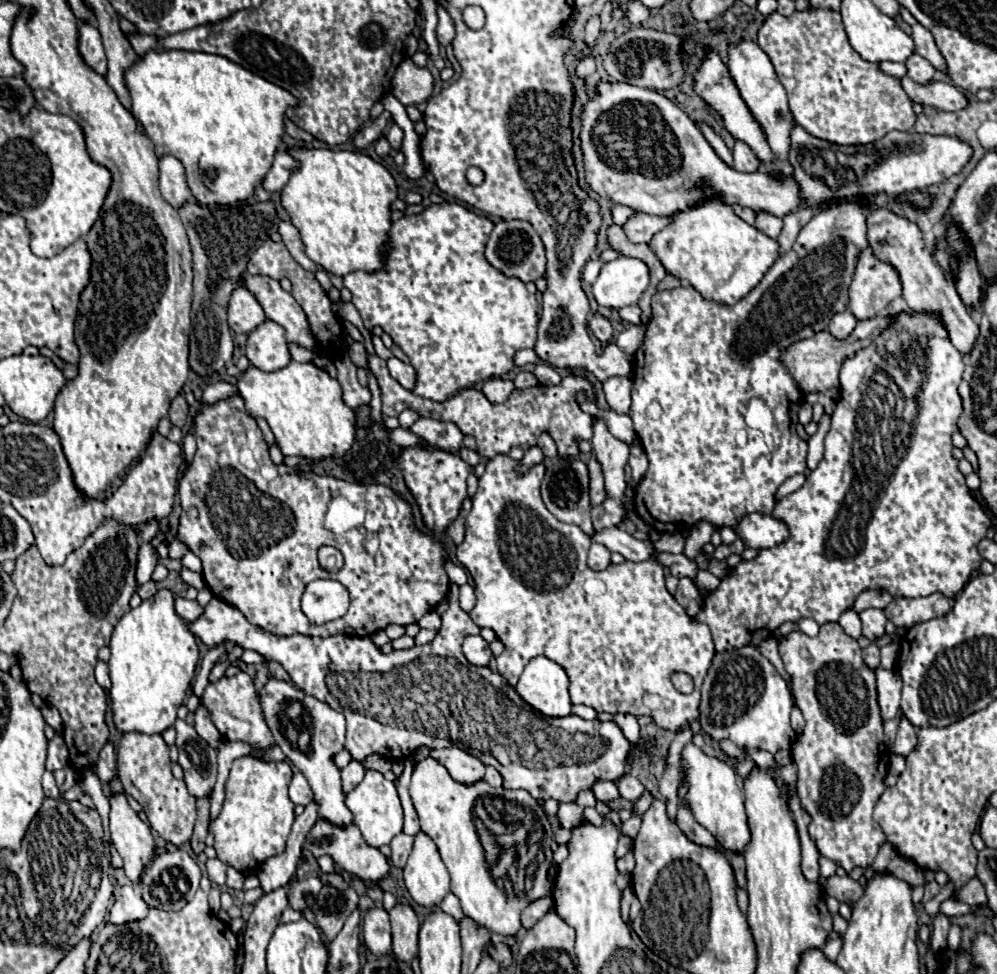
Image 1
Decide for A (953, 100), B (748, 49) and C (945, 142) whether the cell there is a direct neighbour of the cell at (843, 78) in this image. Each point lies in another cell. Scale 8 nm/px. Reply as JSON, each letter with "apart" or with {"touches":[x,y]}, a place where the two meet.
{"A":{"touches":[905,91]},"B":{"touches":[778,80]},"C":{"touches":[849,144]}}

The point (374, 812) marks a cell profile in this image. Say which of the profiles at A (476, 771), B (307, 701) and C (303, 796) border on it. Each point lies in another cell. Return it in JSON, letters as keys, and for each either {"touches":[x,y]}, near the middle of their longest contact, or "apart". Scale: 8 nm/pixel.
{"A":"apart","B":{"touches":[349,809]},"C":"apart"}

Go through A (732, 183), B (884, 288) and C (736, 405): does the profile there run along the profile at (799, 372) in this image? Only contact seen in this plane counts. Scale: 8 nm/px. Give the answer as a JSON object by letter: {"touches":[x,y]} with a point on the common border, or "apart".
{"A":"apart","B":{"touches":[869,318]},"C":{"touches":[788,369]}}

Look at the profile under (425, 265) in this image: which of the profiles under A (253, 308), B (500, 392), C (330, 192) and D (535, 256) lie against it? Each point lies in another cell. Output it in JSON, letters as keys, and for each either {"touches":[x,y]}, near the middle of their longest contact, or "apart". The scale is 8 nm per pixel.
{"A":"apart","B":{"touches":[495,376]},"C":{"touches":[382,254]},"D":{"touches":[496,267]}}

